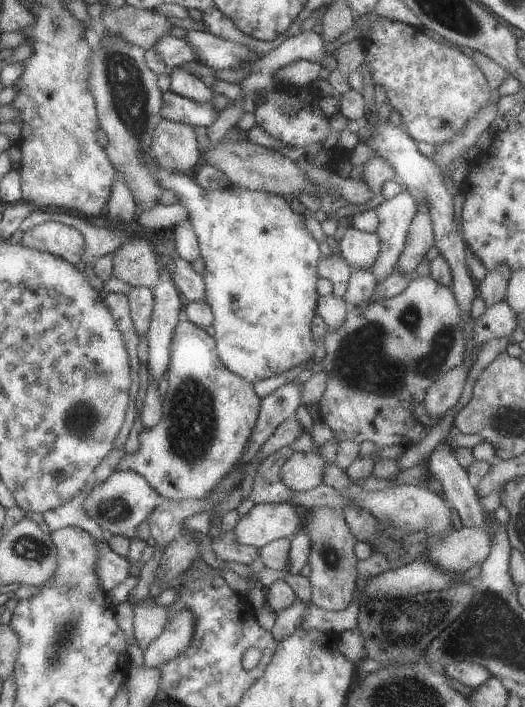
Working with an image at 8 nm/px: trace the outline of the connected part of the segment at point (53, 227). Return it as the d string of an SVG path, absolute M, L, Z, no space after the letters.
M47 221L23 232L21 243L31 249L40 249L78 264L85 247L84 235L73 226Z

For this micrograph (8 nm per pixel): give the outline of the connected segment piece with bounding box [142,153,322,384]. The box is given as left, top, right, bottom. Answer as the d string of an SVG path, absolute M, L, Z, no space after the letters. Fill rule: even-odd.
M142 154L145 167L157 178L163 190L174 190L182 206L189 212L191 227L199 242L199 254L204 259L205 301L213 312L216 352L230 372L256 384L270 376L282 374L299 364L310 365L315 342L310 322L316 314L317 266L322 257L318 241L306 229L305 216L292 212L289 202L274 193L245 189L238 185L219 190L203 190L190 175L170 172L160 167L152 154Z

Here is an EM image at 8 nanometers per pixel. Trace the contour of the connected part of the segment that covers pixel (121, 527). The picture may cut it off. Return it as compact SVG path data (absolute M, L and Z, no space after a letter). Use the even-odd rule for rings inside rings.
M114 471L102 484L92 487L83 505L86 514L100 525L104 534L130 539L154 508L164 501L165 498L161 497L142 475L134 471Z

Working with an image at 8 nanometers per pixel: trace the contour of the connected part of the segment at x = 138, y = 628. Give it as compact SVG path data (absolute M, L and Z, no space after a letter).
M155 598L139 602L133 612L133 634L135 642L143 652L150 643L160 636L164 627L169 622L168 609L154 604Z

